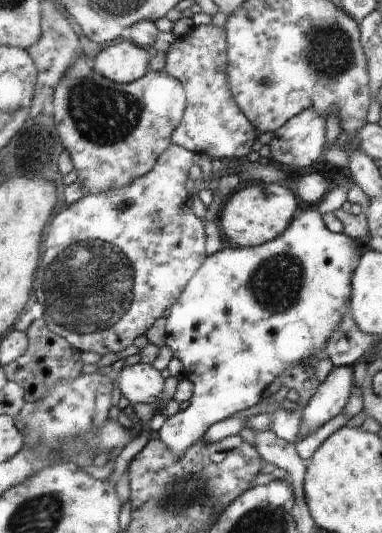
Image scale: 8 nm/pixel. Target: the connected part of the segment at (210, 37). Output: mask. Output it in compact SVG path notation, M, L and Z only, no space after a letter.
M193 26L193 30L183 36L175 38L171 42L167 54L165 54L165 68L163 72L177 78L185 86L187 94L187 108L183 114L181 124L173 132L173 146L181 146L189 152L207 154L213 160L245 160L255 140L253 124L247 120L247 116L239 110L235 104L227 76L225 76L225 58L227 42L225 42L225 30L215 26Z

